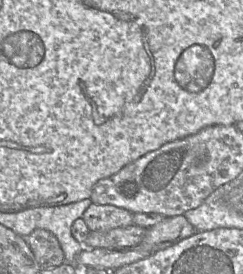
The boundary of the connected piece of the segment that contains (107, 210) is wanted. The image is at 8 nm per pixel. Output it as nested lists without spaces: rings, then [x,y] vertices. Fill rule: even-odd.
[[[92,203],[83,213],[82,219],[90,231],[106,232],[133,225],[132,215],[124,208]]]

